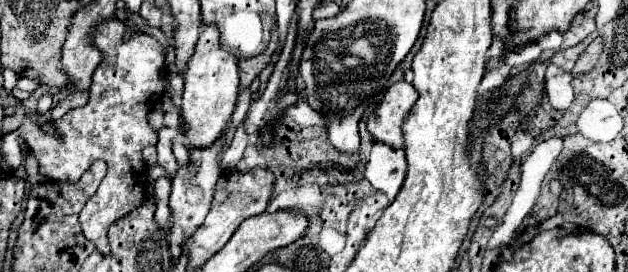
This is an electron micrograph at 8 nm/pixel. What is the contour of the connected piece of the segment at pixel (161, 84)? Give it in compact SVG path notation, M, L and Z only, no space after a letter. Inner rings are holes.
M115 16L111 20L101 20L99 24L95 24L95 28L89 36L89 42L103 54L103 60L93 72L87 104L83 108L73 108L63 118L55 120L57 134L53 136L45 134L41 127L34 124L29 117L24 118L23 126L19 130L21 130L21 136L23 136L31 154L39 162L39 172L43 176L49 176L51 180L75 184L83 176L83 172L91 166L93 160L105 160L107 162L107 166L109 166L107 176L101 182L101 186L97 188L97 192L93 194L93 198L81 210L79 222L81 222L85 238L91 240L103 256L109 256L107 228L115 220L119 220L121 216L125 216L133 208L139 208L147 200L147 164L141 158L141 150L145 146L157 144L157 134L149 126L147 114L149 114L151 106L161 100L161 96L165 92L165 50L153 36L149 36L145 32L131 30L125 22L121 22ZM125 32L131 32L129 42L123 42Z

